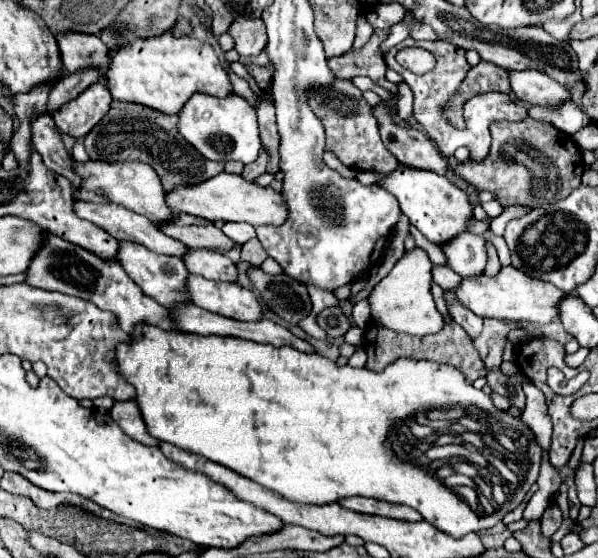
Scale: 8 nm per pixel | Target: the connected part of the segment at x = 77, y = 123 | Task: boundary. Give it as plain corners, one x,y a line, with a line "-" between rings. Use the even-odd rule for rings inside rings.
95,82
79,98
61,106
61,110
53,114
53,120
59,132
69,134
73,138
83,138
109,112
111,102
113,98
107,92
105,84

